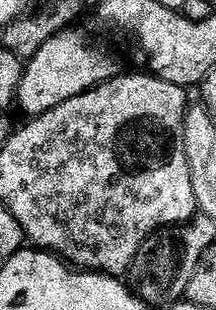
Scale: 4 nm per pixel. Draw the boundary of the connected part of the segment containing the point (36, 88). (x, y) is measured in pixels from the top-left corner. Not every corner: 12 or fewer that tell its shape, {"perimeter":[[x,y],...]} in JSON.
{"perimeter":[[77,29],[24,64],[16,106],[36,117],[118,74]]}

